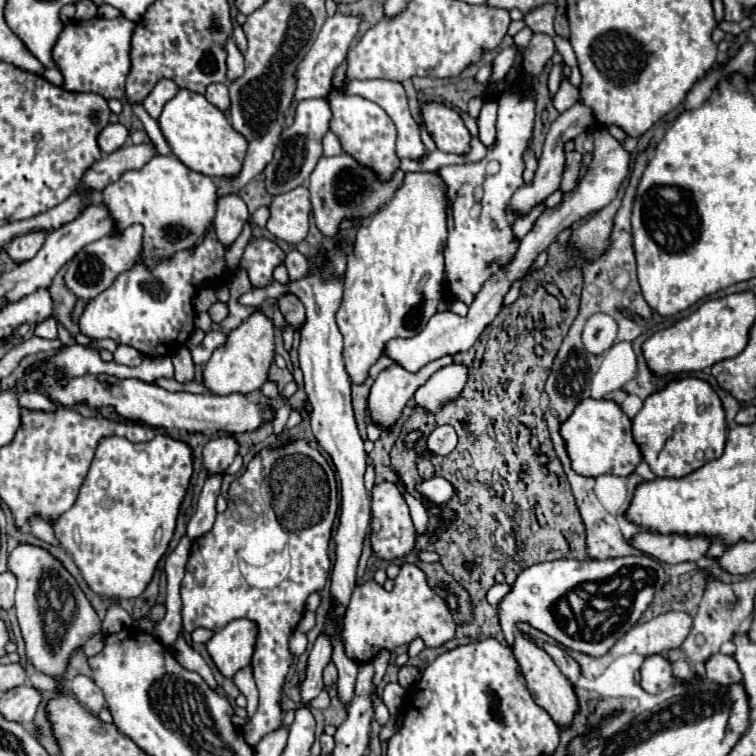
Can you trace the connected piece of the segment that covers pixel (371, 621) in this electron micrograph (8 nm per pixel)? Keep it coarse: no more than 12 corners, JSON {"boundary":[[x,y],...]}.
{"boundary":[[416,565],[392,591],[356,585],[346,655],[364,665],[420,637],[440,647],[456,623]]}

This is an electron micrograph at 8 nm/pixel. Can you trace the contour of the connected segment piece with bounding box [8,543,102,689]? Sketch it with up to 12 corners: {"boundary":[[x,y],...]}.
{"boundary":[[18,543],[8,571],[26,657],[64,689],[72,651],[102,631],[76,579]]}

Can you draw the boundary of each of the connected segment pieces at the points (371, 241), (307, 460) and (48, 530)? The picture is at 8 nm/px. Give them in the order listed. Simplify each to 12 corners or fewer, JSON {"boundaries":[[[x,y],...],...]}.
{"boundaries":[[[406,173],[356,231],[336,323],[364,383],[444,291],[446,183]],[[264,447],[198,537],[184,631],[260,629],[248,745],[280,727],[288,639],[330,571],[334,469]],[[30,521],[30,531],[52,545],[58,545],[48,521]]]}

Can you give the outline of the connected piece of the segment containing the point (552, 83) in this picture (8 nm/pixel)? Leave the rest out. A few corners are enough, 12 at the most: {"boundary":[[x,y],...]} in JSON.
{"boundary":[[554,65],[548,79],[550,95],[554,95],[562,81],[560,65]]}

